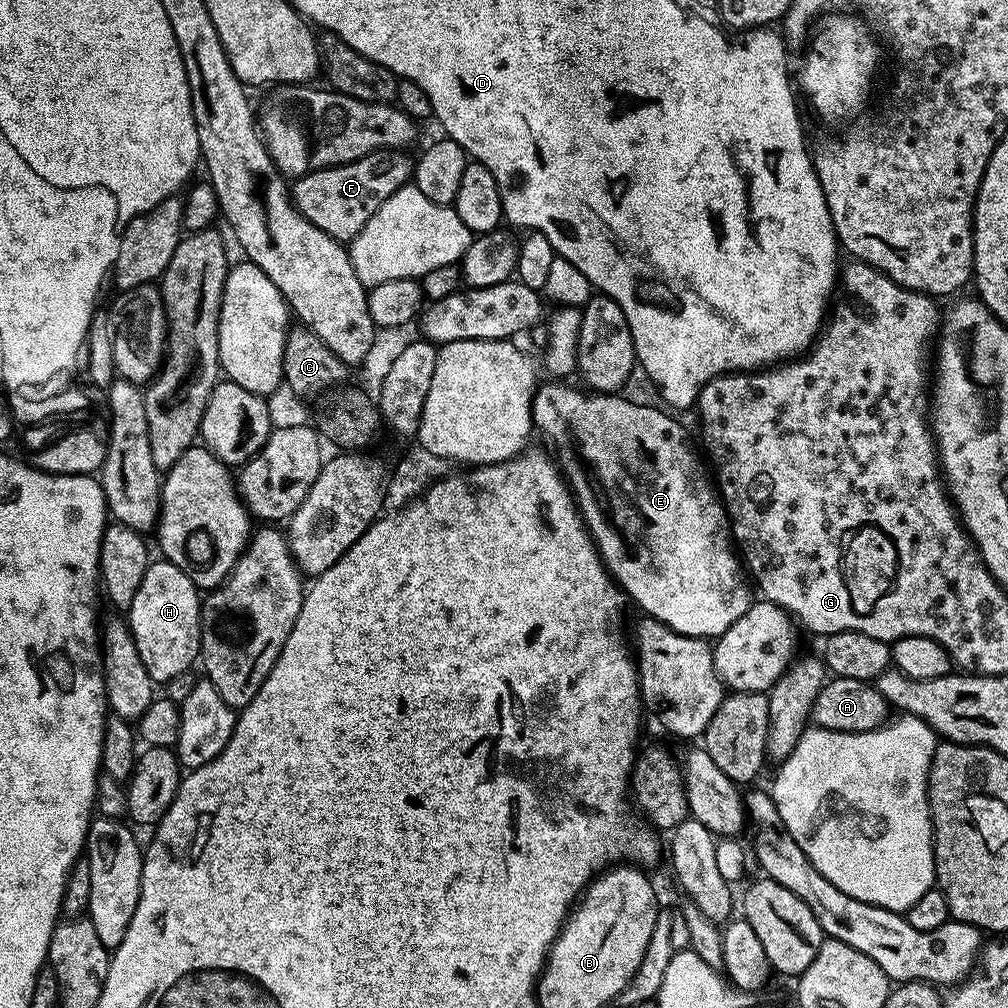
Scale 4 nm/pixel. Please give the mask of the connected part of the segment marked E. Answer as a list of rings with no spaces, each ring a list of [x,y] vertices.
[[[568,382],[552,383],[556,384],[542,385],[543,383],[541,383],[533,391],[532,423],[535,431],[537,433],[541,432],[552,443],[553,449],[551,448],[551,451],[554,453],[554,463],[560,469],[574,497],[574,503],[580,513],[580,519],[588,527],[588,532],[600,552],[600,559],[604,561],[605,568],[614,577],[616,583],[620,585],[623,595],[631,603],[633,600],[644,611],[641,613],[645,617],[662,622],[667,628],[683,636],[718,638],[734,622],[738,622],[738,618],[742,618],[742,614],[746,614],[746,610],[754,602],[754,592],[750,587],[749,577],[742,567],[741,557],[734,547],[728,509],[725,508],[724,501],[720,499],[709,473],[708,476],[704,473],[704,468],[700,465],[699,458],[692,453],[691,446],[684,441],[683,426],[675,424],[667,416],[667,414],[669,415],[667,411],[664,411],[665,413],[652,412],[650,405],[635,404],[634,401],[620,396],[624,394],[589,394],[587,391],[584,391],[584,393],[579,392],[576,388],[571,388]]]

